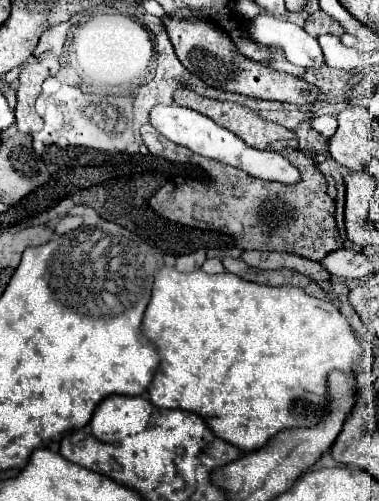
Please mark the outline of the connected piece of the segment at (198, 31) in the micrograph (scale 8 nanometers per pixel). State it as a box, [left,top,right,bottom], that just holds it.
[163,19,319,105]

